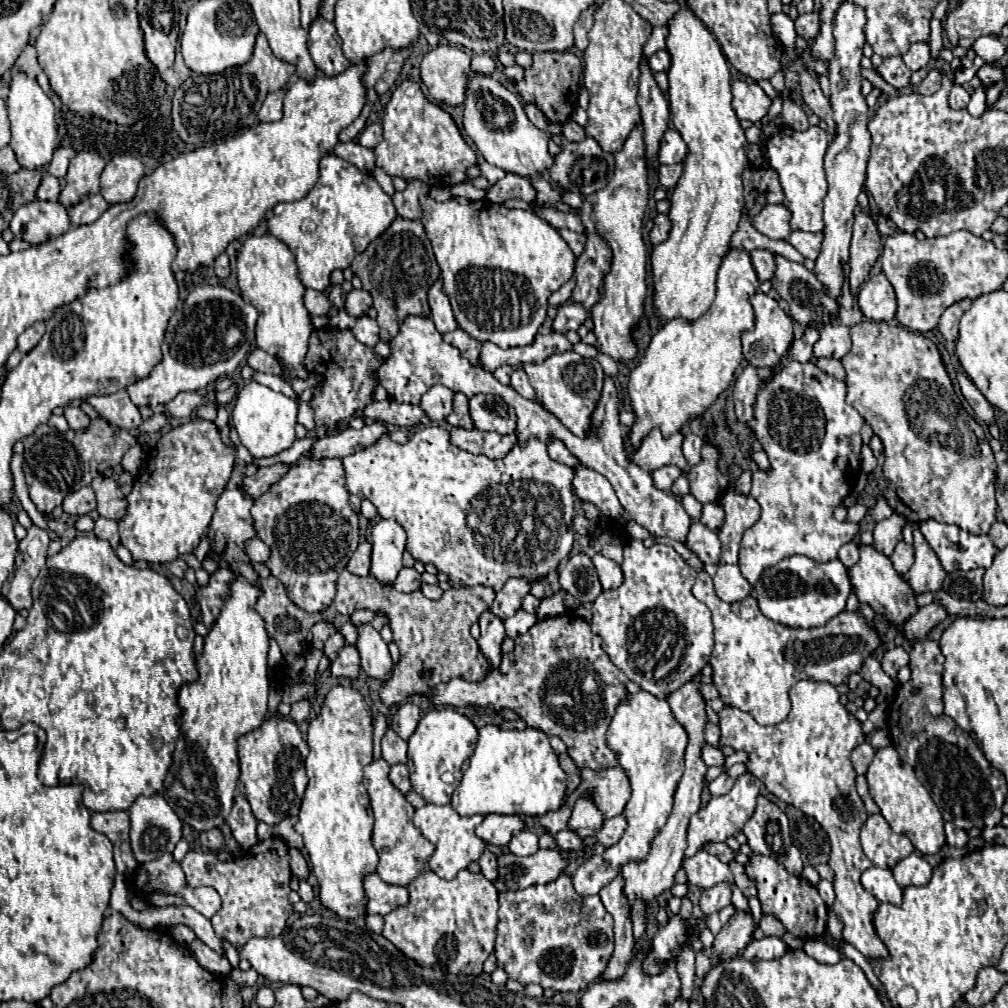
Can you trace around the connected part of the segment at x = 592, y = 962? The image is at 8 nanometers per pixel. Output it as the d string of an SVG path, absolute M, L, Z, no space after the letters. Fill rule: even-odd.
M560 875L548 885L534 885L524 891L506 891L500 893L500 911L498 911L498 937L496 937L496 959L510 979L520 981L522 985L538 983L544 989L554 991L574 991L586 989L602 975L602 967L608 965L608 957L614 951L612 935L612 917L604 909L598 895L580 897L572 889L568 875Z

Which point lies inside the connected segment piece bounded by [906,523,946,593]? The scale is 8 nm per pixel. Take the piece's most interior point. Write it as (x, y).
(927, 574)

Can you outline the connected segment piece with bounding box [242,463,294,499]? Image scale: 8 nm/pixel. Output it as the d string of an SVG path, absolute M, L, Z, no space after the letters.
M276 463L276 465L270 465L270 467L260 467L252 477L244 477L244 481L242 481L244 491L252 499L262 497L270 489L270 485L278 483L288 473L288 469L292 465L294 463Z

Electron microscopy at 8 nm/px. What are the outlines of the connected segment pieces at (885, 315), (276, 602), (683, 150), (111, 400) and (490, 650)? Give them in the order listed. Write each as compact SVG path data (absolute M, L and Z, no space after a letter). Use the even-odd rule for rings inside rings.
M884 273L872 275L858 293L864 317L872 321L892 321L896 315L896 293Z
M268 577L268 579L260 579L260 587L262 587L262 597L258 599L256 603L256 611L262 615L264 623L266 623L266 631L272 639L276 639L276 643L280 645L282 653L304 653L306 651L306 635L308 635L308 629L318 623L322 619L320 613L308 613L300 607L296 607L288 595L286 595L286 589L284 585L276 579L276 577Z
M668 129L664 133L664 139L660 143L660 151L658 151L658 159L662 165L674 165L674 163L682 163L688 157L688 145L684 143L684 139L680 137L680 133L676 129Z
M126 389L114 395L102 395L102 397L92 395L86 401L100 413L102 419L106 419L112 425L126 429L140 429L140 425L144 423L140 409L130 401Z
M486 609L482 615L480 615L480 639L478 639L478 645L482 649L482 653L488 657L488 663L490 667L496 667L500 663L500 645L506 637L506 629L504 629L504 621L492 613L492 609Z

